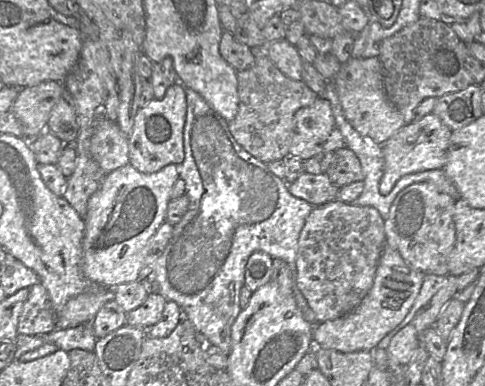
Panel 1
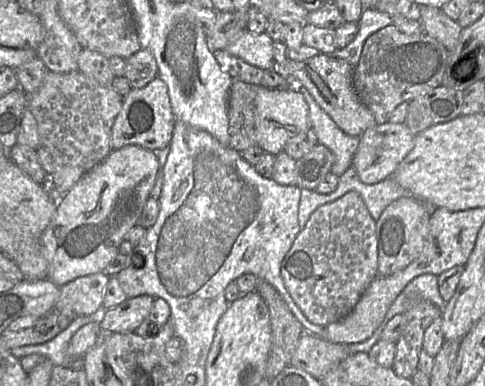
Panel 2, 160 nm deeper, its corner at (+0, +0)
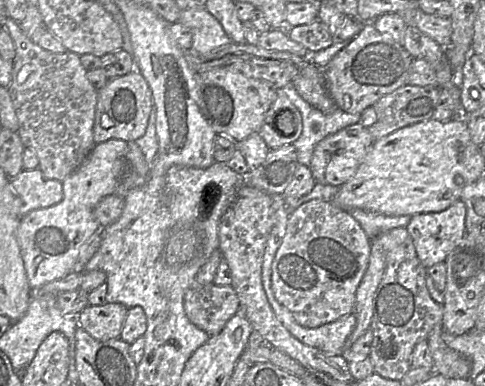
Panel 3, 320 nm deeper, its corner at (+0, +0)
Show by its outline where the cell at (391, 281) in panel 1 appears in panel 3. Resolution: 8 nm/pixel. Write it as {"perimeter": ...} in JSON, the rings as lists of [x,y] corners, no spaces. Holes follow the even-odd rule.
{"perimeter":[[[458,200],[441,212],[411,216],[406,229],[418,258],[427,269],[444,262],[466,235],[466,212],[465,204]]]}

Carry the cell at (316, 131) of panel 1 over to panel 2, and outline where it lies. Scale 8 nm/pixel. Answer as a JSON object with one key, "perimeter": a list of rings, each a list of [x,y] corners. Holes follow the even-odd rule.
{"perimeter":[[[259,87],[255,100],[253,140],[265,152],[277,155],[284,152],[287,142],[312,129],[309,108],[301,93],[290,88]]]}

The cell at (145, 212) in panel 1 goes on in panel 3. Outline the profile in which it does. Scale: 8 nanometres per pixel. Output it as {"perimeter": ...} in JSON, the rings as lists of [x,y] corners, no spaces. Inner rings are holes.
{"perimeter":[[[111,139],[96,144],[84,162],[62,182],[63,199],[61,202],[50,207],[32,210],[22,216],[16,237],[31,289],[37,289],[49,282],[61,279],[76,268],[81,247],[96,231],[103,228],[94,216],[95,206],[105,196],[119,191],[125,175],[126,152],[127,142],[124,140]]]}

